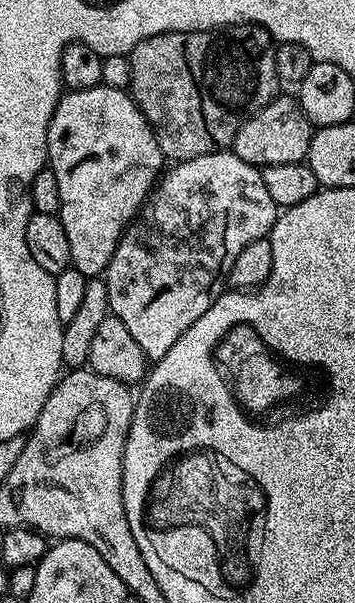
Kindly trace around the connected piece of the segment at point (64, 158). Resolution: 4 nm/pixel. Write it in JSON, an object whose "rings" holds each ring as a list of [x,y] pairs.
{"rings":[[[99,84],[93,88],[78,90],[77,92],[68,90],[61,95],[59,102],[56,104],[54,114],[48,123],[47,167],[52,168],[54,170],[54,178],[58,178],[58,198],[60,199],[60,210],[58,215],[62,222],[62,226],[66,226],[66,239],[70,242],[72,267],[77,268],[83,276],[96,278],[108,269],[108,263],[114,254],[114,250],[118,246],[120,237],[123,236],[124,231],[128,229],[128,225],[136,219],[137,212],[143,209],[144,201],[148,199],[154,185],[157,183],[158,177],[161,175],[162,169],[165,167],[165,164],[166,161],[162,154],[162,150],[156,141],[156,135],[152,133],[152,128],[146,122],[146,118],[142,114],[140,107],[125,89],[111,88],[105,84]]]}

